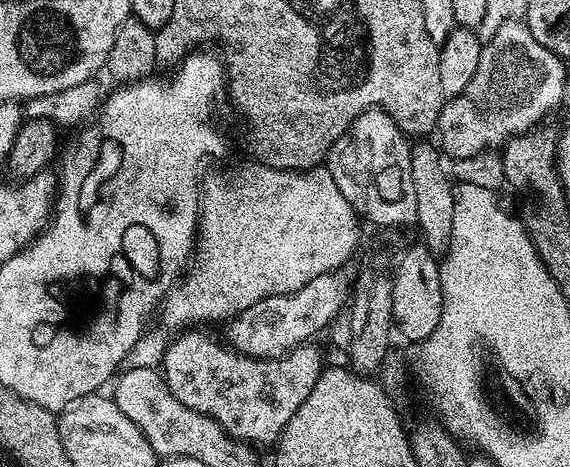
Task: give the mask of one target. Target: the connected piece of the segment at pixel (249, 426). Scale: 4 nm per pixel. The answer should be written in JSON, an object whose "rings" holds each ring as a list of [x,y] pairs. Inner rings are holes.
{"rings":[[[192,329],[172,339],[165,349],[162,362],[163,384],[167,392],[184,406],[198,414],[212,418],[225,435],[245,444],[275,444],[284,432],[284,426],[294,417],[294,413],[310,397],[322,370],[320,351],[314,345],[301,345],[293,348],[283,358],[257,359],[240,354],[219,339],[203,335],[202,330]]]}

